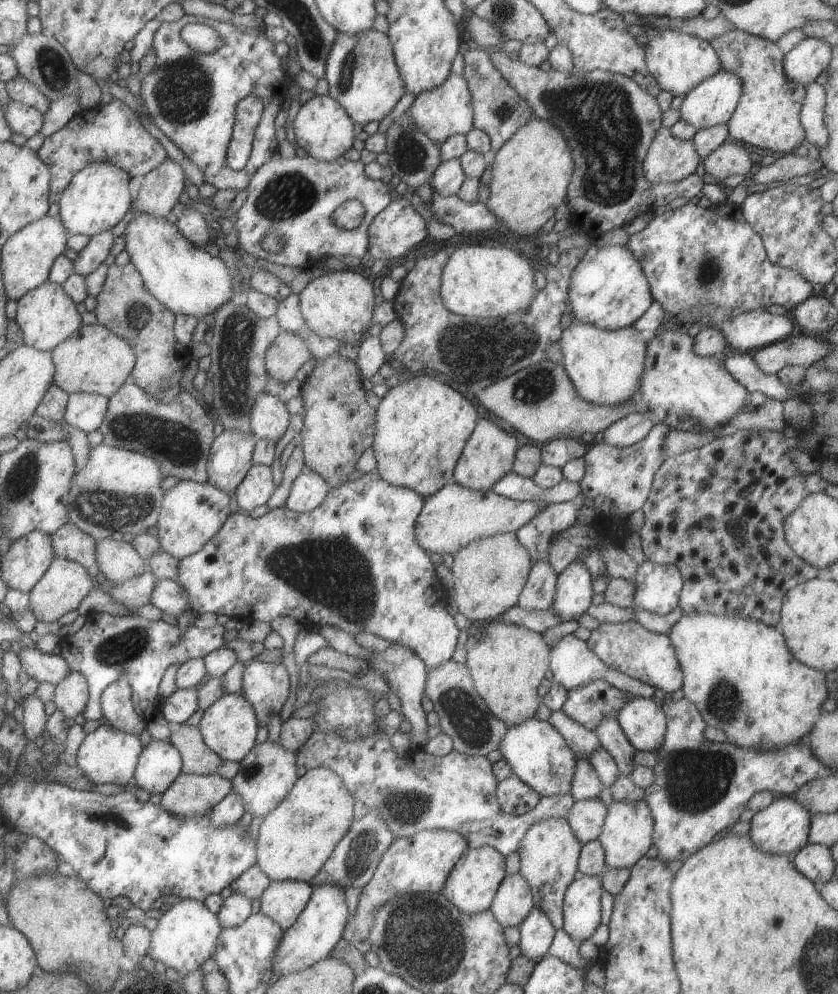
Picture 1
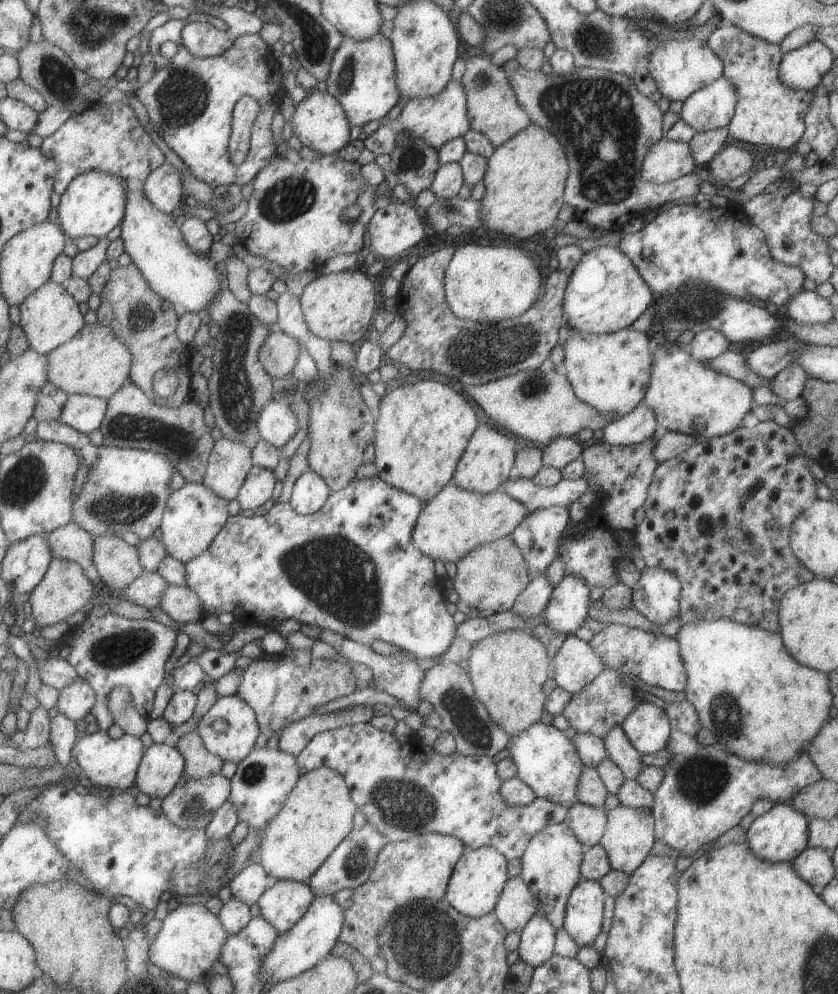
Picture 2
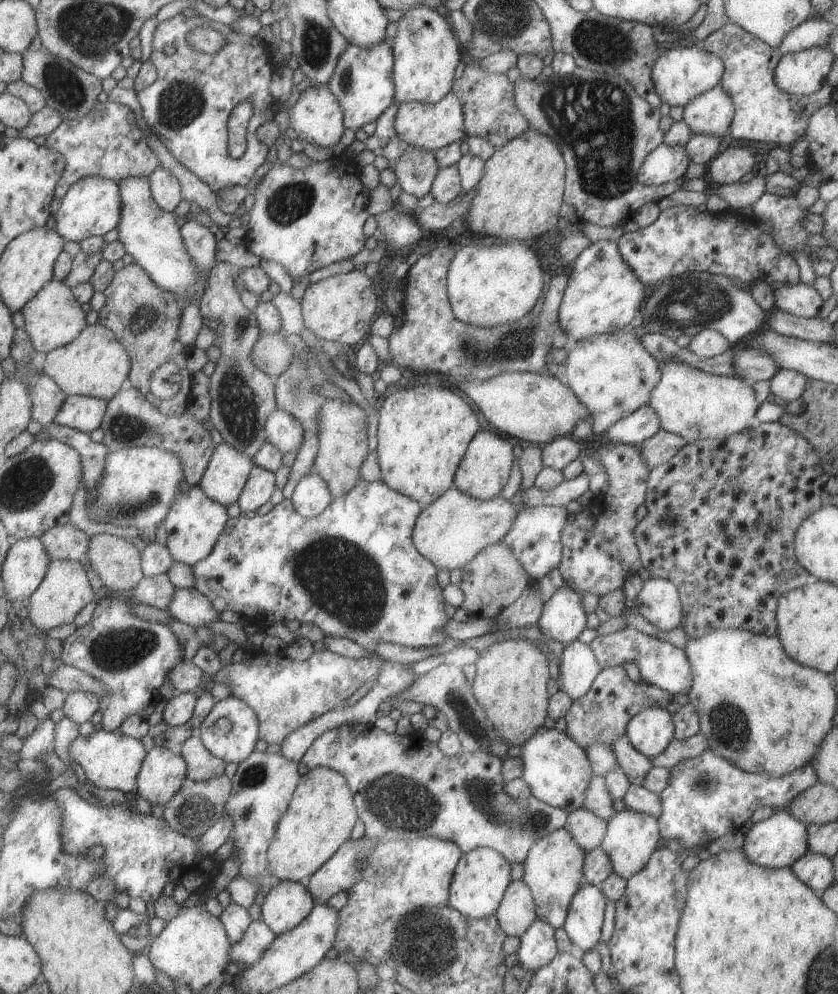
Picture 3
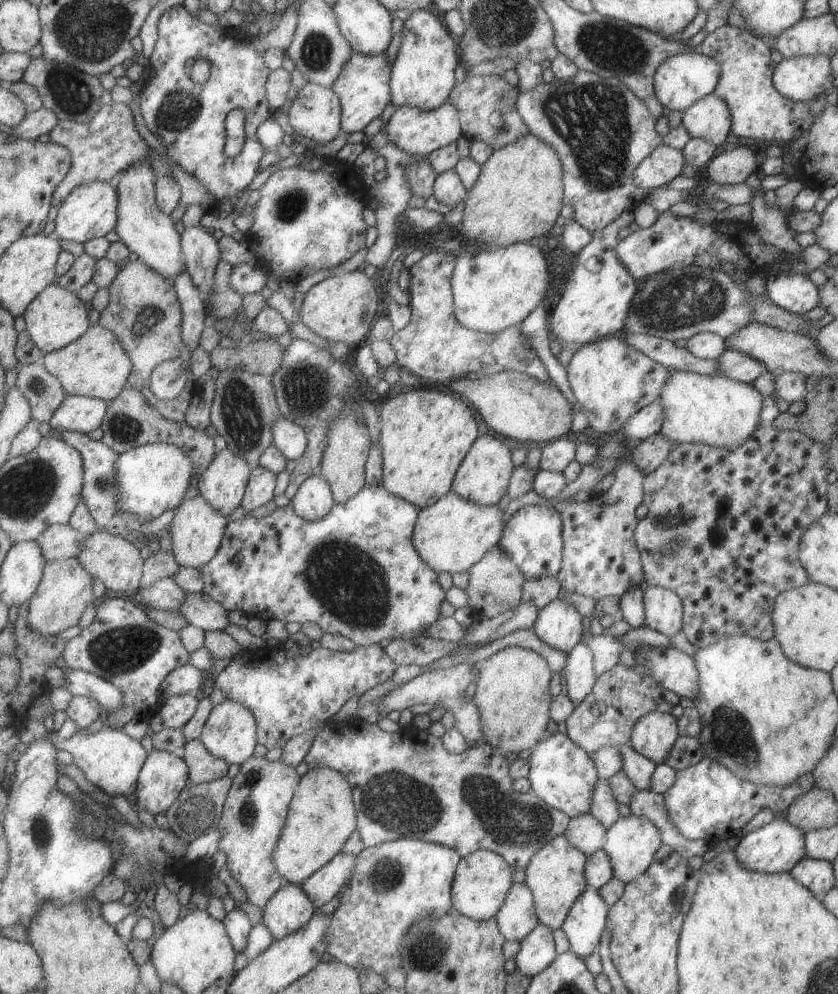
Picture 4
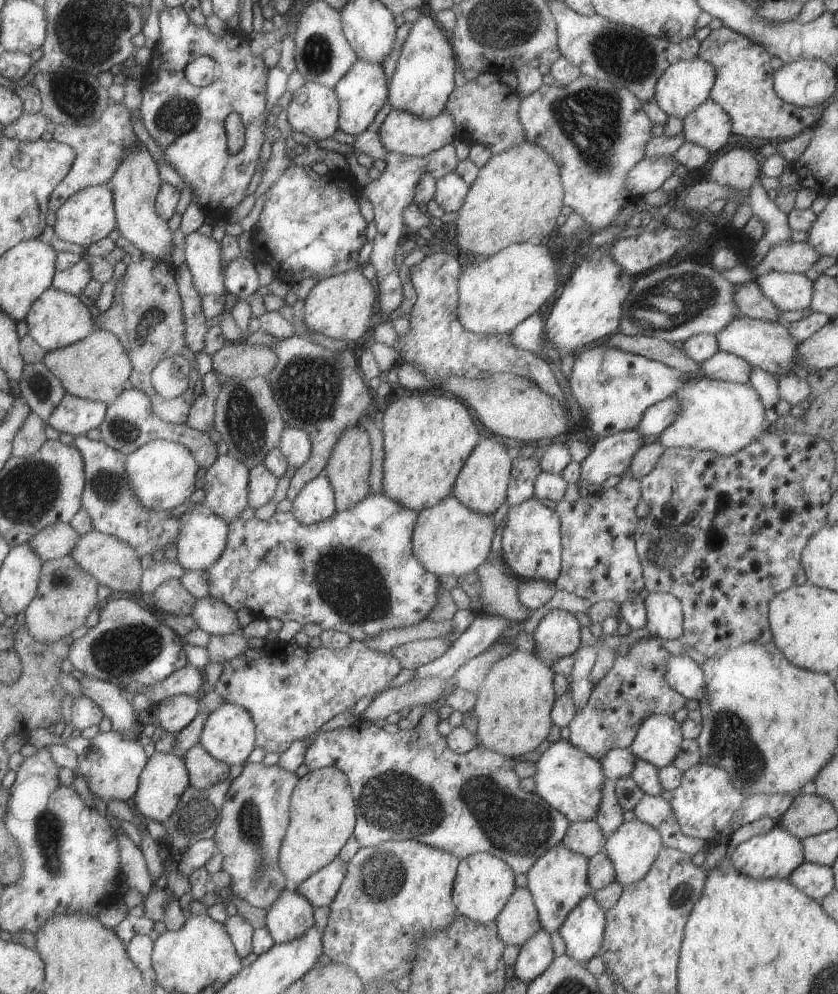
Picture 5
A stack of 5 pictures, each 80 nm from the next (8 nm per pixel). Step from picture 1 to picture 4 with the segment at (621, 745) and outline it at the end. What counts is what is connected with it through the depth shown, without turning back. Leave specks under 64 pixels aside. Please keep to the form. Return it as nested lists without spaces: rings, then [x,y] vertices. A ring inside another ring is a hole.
[[[629,745],[620,746],[623,772],[639,791],[651,791],[651,779],[656,764],[637,754]]]

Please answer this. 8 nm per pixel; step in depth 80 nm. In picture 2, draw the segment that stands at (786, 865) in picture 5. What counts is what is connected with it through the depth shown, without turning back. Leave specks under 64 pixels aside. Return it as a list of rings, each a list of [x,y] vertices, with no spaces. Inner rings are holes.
[[[775,803],[765,814],[755,817],[746,830],[750,851],[762,861],[778,863],[792,860],[808,847],[808,818],[797,812],[789,803]]]

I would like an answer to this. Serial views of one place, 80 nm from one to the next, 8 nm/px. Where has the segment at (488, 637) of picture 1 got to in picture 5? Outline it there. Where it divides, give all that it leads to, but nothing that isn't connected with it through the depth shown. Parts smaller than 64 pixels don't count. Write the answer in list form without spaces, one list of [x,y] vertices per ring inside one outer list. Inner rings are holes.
[[[519,649],[494,662],[477,688],[471,710],[476,720],[478,744],[512,759],[535,750],[547,738],[552,725],[550,710],[556,699],[554,673],[535,654]]]

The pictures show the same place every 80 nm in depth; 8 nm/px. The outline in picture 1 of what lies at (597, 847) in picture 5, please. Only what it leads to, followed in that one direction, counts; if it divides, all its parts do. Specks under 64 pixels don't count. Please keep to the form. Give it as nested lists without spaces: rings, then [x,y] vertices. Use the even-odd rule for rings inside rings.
[[[589,798],[574,801],[565,818],[576,840],[583,845],[597,839],[606,813],[607,807],[599,798]]]

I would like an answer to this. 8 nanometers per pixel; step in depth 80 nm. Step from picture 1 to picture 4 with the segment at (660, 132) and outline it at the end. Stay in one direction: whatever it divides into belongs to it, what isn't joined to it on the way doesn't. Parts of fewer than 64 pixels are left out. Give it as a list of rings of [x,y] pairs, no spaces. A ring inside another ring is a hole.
[[[657,145],[633,169],[631,175],[633,186],[653,191],[679,175],[684,163],[680,150],[665,145]]]

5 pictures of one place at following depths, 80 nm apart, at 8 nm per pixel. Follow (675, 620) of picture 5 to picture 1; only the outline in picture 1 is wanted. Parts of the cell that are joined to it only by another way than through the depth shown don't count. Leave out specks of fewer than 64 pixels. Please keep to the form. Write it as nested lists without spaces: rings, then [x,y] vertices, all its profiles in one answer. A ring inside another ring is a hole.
[[[646,559],[641,565],[636,565],[633,583],[635,608],[663,616],[678,606],[682,578],[677,567]]]

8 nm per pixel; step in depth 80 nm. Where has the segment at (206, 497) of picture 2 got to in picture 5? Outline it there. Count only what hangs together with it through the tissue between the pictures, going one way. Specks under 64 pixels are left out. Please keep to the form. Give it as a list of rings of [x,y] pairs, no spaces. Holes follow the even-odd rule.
[[[200,504],[181,516],[177,559],[188,571],[208,571],[225,552],[230,538],[230,522],[215,514],[206,504]]]

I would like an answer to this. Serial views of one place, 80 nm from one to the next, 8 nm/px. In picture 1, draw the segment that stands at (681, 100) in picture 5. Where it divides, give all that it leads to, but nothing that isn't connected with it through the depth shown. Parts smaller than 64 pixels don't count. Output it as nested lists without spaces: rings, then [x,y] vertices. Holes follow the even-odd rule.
[[[651,28],[647,37],[648,40],[643,43],[647,71],[650,76],[653,76],[660,89],[668,91],[673,96],[687,94],[699,82],[713,76],[717,70],[722,68],[710,42],[668,29],[653,30]]]

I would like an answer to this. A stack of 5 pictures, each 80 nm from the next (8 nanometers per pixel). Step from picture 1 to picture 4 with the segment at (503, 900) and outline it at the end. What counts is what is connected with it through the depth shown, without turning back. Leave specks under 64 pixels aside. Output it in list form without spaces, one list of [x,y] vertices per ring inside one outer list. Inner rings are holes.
[[[513,883],[506,892],[504,903],[494,916],[499,932],[505,941],[525,938],[538,920],[534,909],[532,892],[523,883]]]

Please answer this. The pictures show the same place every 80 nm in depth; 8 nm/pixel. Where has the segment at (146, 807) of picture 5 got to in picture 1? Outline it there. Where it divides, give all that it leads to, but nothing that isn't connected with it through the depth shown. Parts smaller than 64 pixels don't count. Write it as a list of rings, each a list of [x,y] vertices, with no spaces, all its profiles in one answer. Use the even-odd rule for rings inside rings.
[[[152,740],[145,746],[144,754],[141,754],[136,769],[136,782],[138,787],[151,795],[165,795],[183,770],[184,759],[171,742]]]

